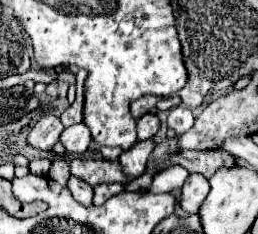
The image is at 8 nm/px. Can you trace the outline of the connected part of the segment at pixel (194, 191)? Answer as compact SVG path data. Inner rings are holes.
M199 173L189 175L185 185L181 187L181 199L179 199L181 209L187 213L197 213L207 193L209 193L209 181Z

